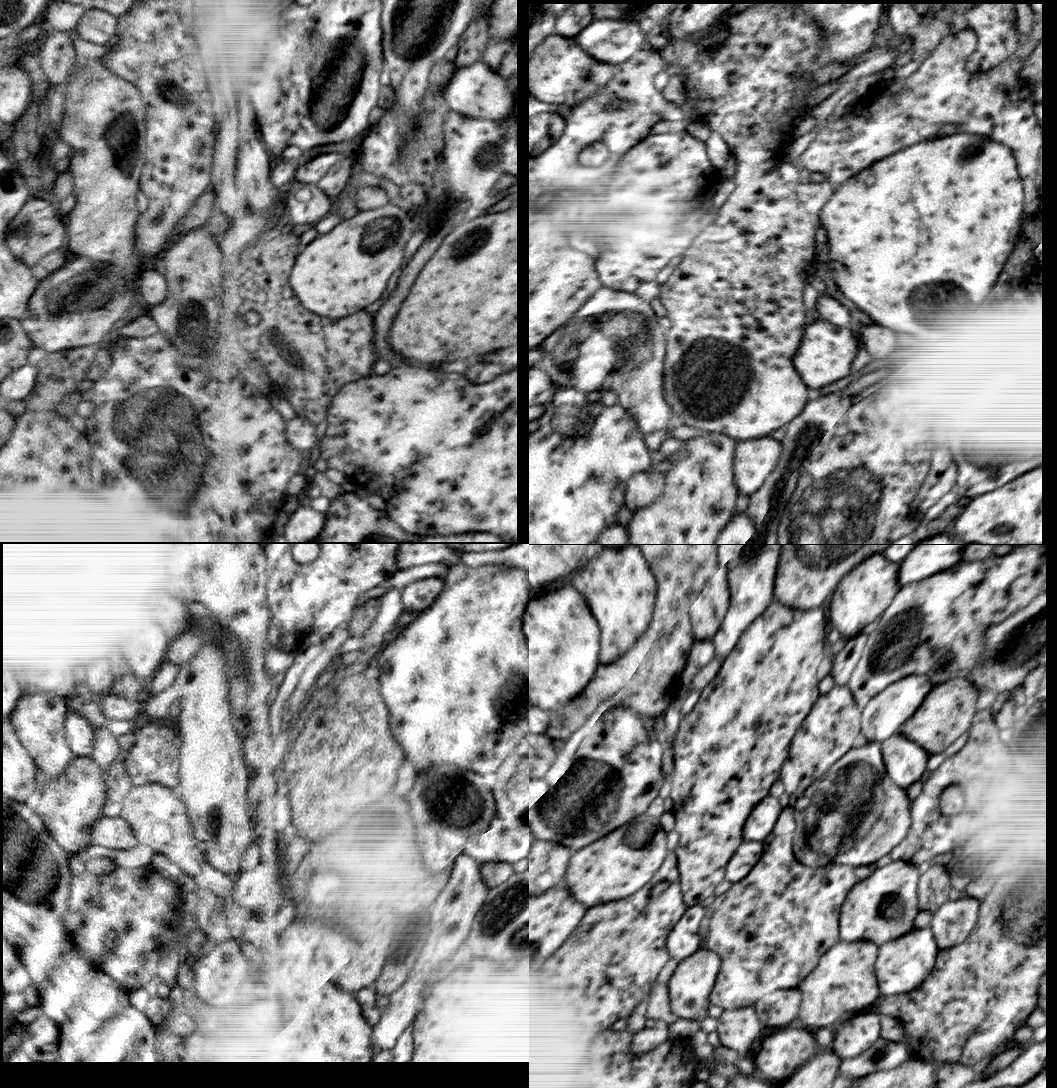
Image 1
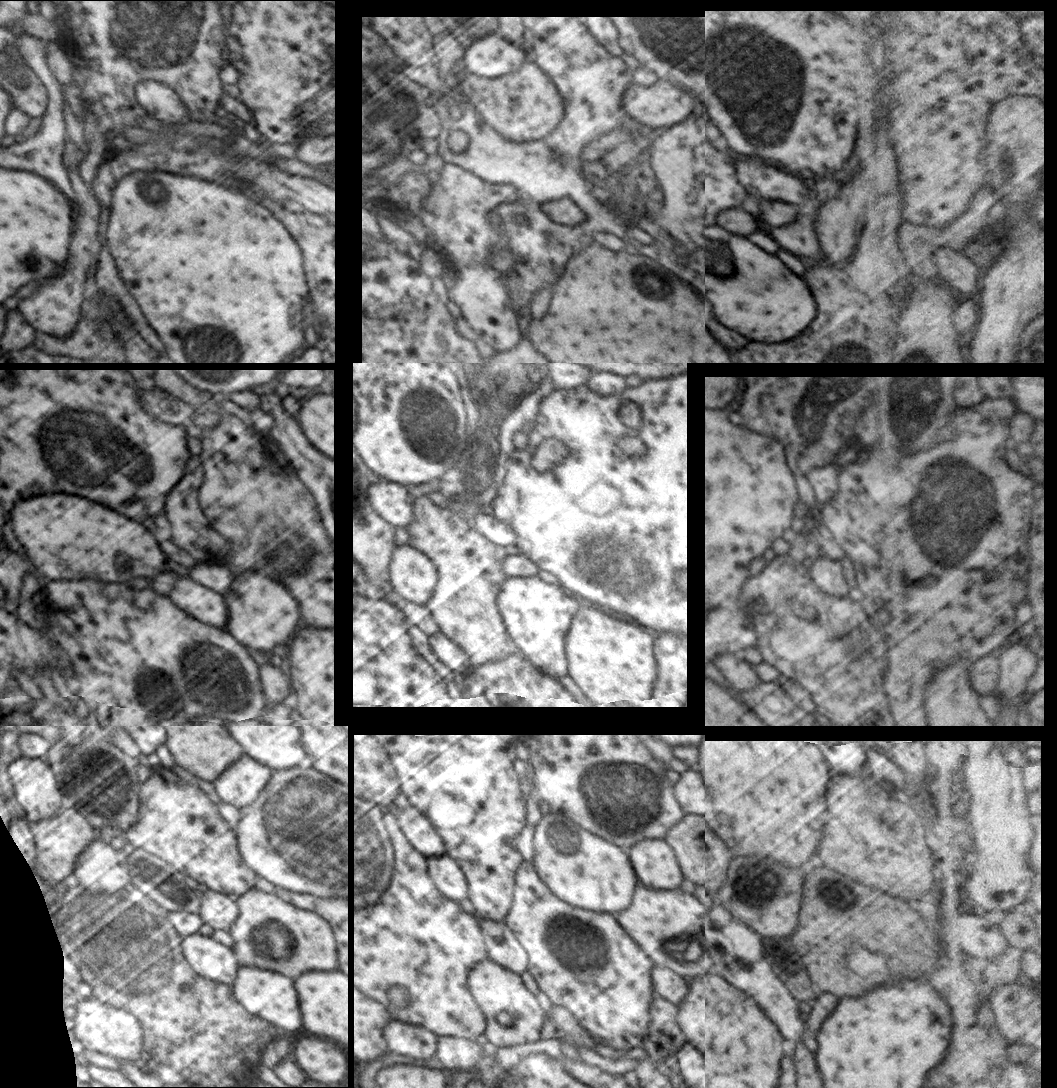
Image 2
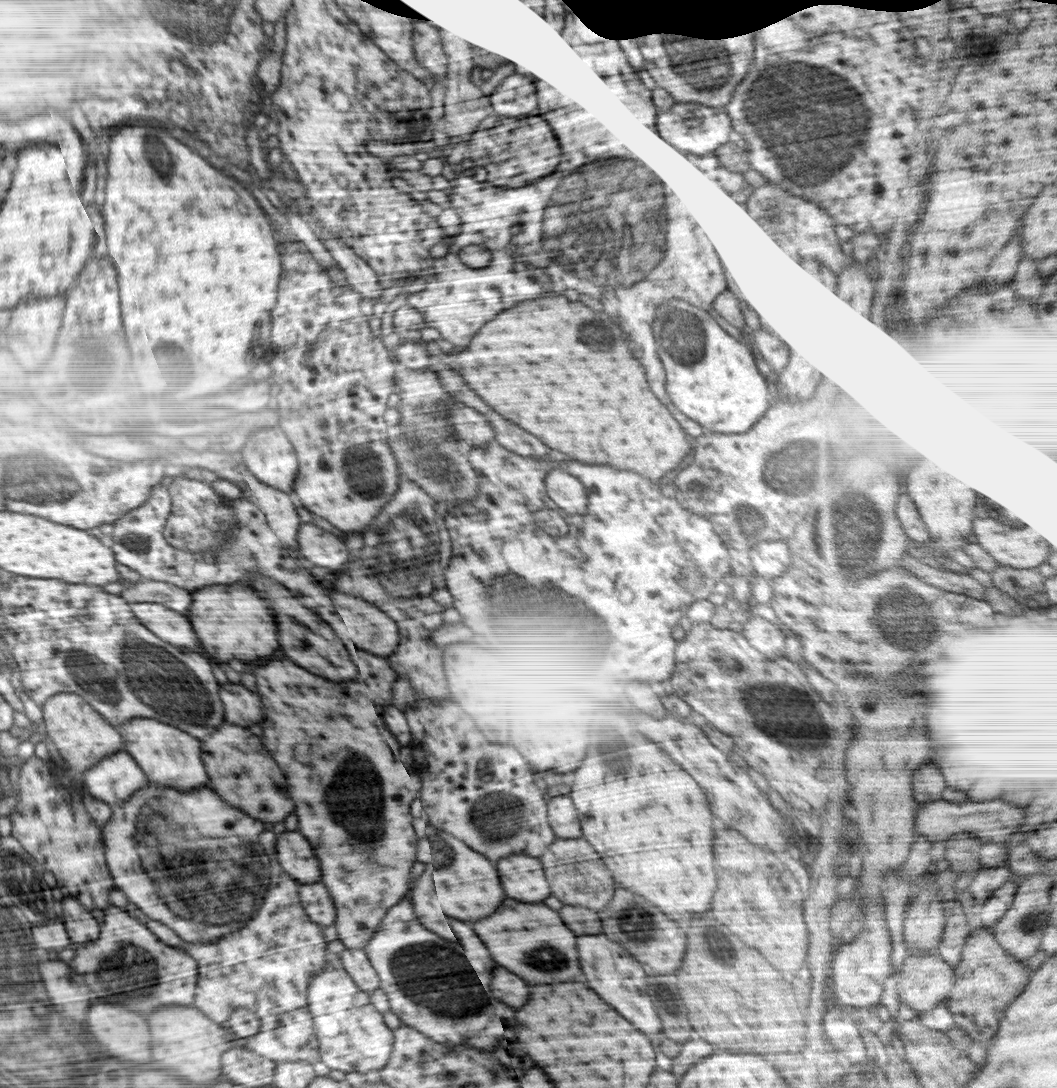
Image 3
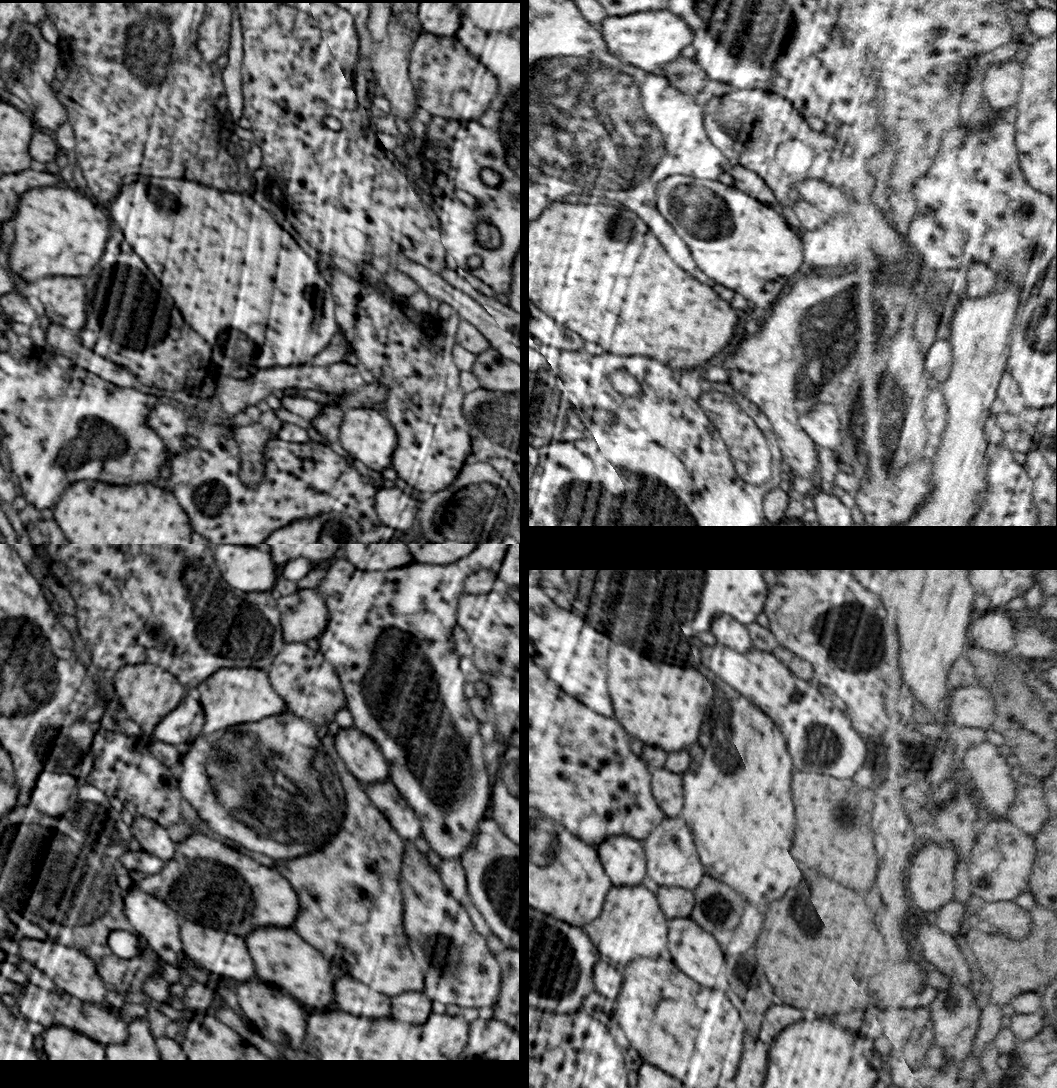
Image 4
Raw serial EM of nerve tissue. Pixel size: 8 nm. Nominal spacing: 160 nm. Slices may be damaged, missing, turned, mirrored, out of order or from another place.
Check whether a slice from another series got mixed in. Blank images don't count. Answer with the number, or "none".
none

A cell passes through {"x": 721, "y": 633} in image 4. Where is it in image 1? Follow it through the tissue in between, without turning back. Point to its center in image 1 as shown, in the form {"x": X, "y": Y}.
{"x": 416, "y": 596}

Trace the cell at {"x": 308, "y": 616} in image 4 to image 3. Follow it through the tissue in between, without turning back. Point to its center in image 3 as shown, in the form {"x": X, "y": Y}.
{"x": 243, "y": 704}

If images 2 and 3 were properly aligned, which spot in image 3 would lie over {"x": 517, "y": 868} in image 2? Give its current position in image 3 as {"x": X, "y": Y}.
{"x": 392, "y": 903}

